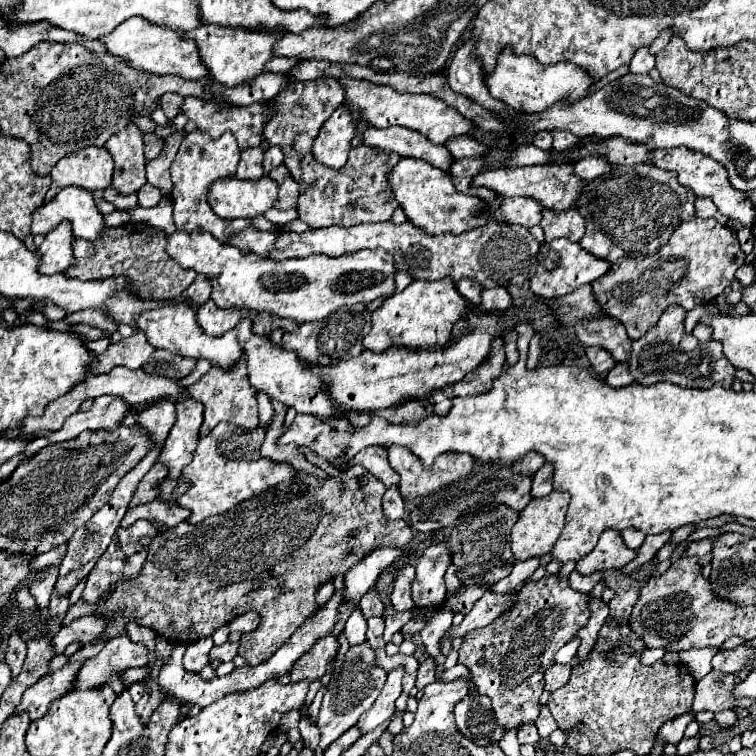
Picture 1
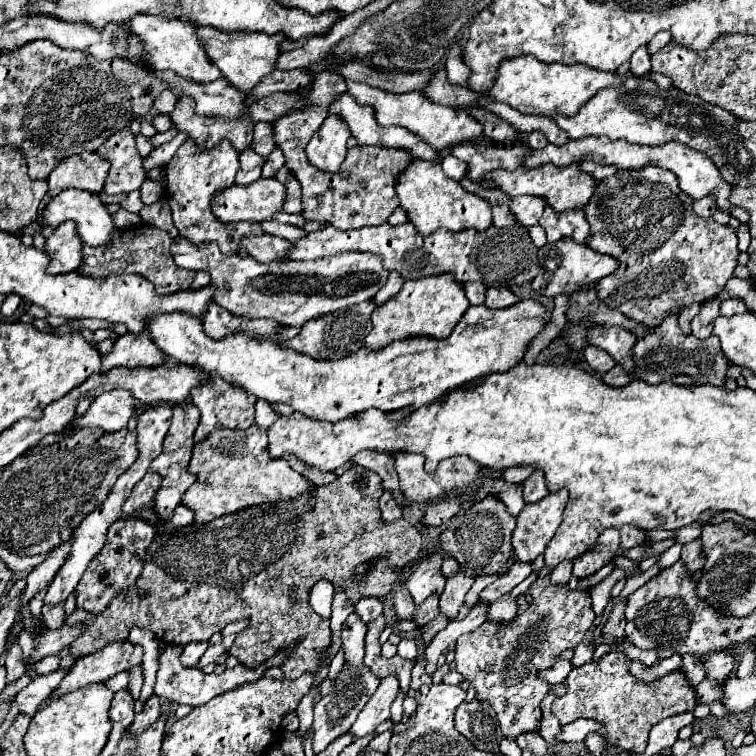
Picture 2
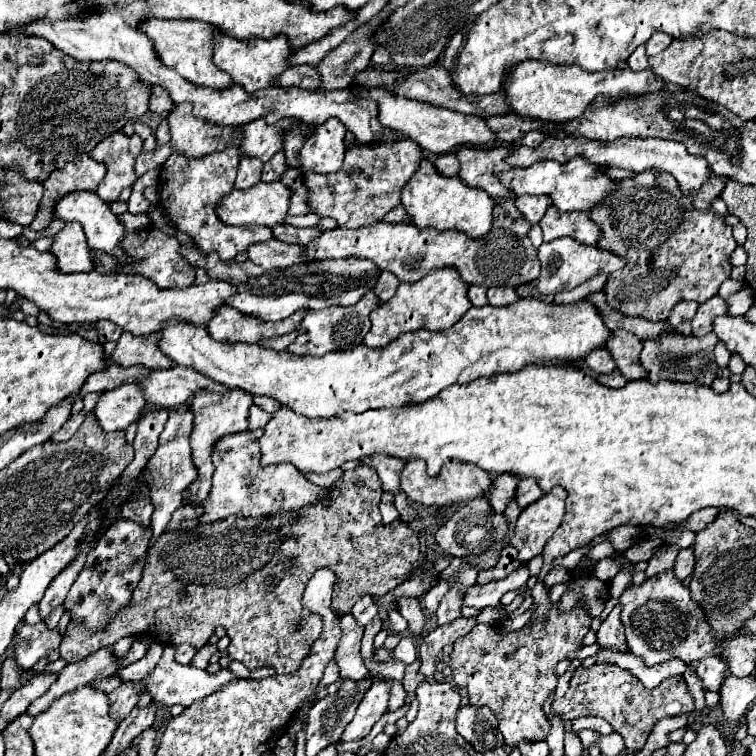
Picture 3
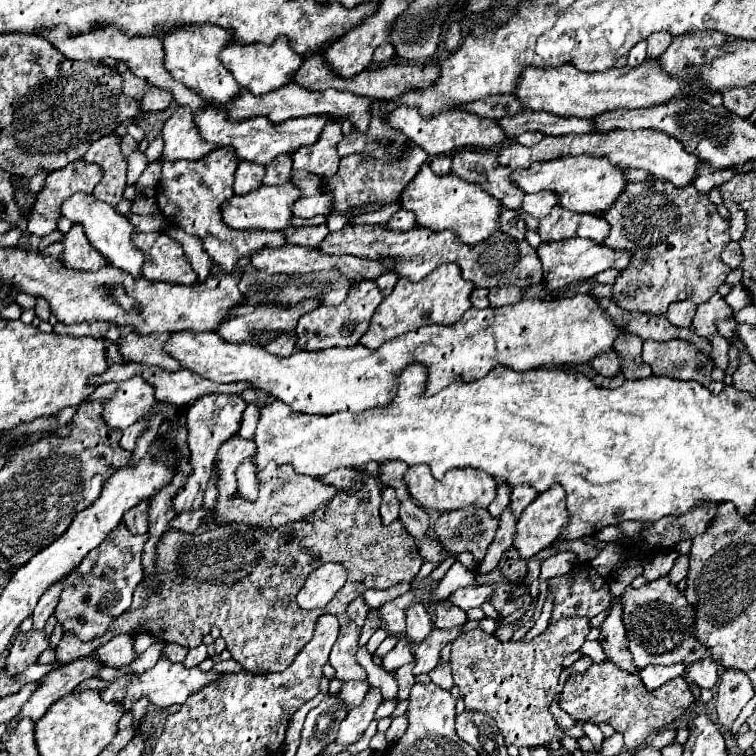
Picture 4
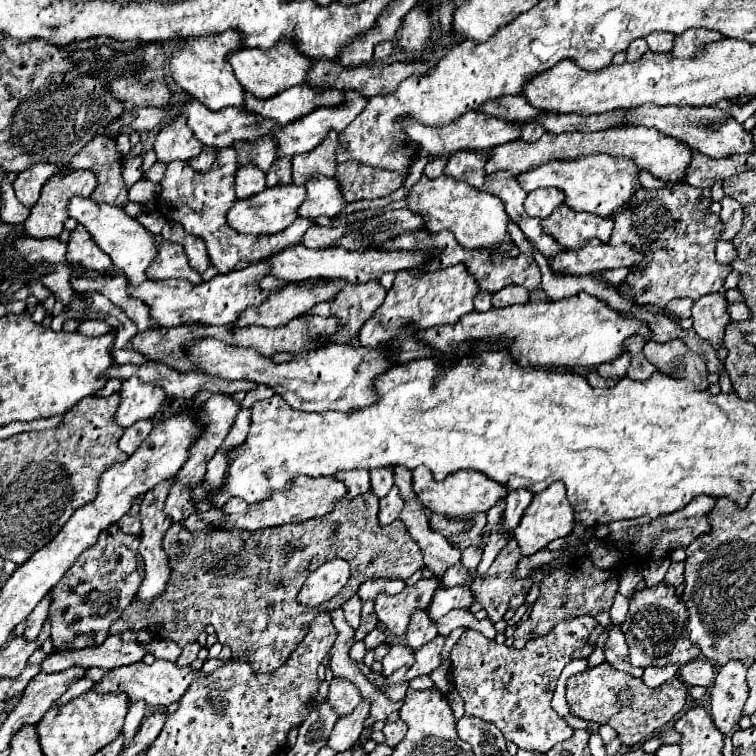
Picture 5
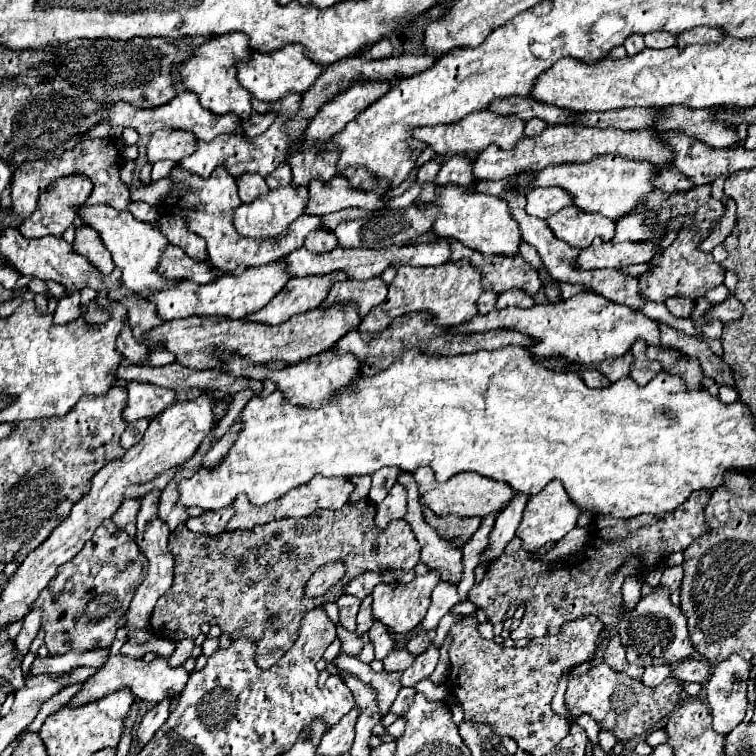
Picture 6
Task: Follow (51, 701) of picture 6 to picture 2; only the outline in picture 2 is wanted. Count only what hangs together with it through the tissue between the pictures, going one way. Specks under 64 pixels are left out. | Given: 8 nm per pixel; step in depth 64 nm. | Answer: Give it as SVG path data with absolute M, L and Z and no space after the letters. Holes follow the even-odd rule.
M126 671L120 672L116 676L113 676L112 678L104 681L104 684L108 689L111 689L113 692L117 692L118 690L127 688L129 684L128 673Z

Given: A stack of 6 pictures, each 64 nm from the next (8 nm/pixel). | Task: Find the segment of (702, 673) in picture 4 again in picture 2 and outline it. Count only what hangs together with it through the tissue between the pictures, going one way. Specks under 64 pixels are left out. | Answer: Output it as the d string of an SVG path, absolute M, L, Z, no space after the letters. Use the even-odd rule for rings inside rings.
M726 650L714 652L714 654L710 654L710 656L704 658L706 678L712 680L712 682L722 684L732 674L734 668L736 668L736 656L730 654L730 652L726 652Z

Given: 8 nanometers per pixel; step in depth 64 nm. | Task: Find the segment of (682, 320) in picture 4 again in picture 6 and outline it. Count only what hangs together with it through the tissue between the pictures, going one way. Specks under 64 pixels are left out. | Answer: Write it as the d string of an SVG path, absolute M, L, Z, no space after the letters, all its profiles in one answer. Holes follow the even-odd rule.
M672 296L664 304L666 304L670 314L674 314L678 318L690 318L690 312L692 312L696 302L692 298L688 298L688 296Z

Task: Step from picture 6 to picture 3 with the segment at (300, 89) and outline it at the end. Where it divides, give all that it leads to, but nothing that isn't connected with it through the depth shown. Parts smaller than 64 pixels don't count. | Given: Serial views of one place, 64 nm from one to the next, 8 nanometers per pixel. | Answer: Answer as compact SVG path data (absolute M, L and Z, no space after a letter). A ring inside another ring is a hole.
M222 34L216 38L216 46L214 46L214 62L218 64L218 68L228 72L232 76L232 80L236 84L244 86L244 90L248 94L272 86L276 82L276 76L280 76L280 72L284 72L292 66L290 58L292 58L292 50L290 50L286 36L274 36L270 40L254 38L254 40L240 42L236 38Z

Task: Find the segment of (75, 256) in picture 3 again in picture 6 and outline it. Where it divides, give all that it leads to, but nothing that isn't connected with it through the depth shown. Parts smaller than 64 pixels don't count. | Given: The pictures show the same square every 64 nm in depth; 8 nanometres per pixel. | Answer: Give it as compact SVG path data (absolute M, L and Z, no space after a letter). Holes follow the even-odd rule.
M80 226L76 230L76 240L72 244L72 250L88 258L102 274L110 274L114 270L112 258L108 256L108 250L100 244L100 238L96 238L96 230L88 226Z

